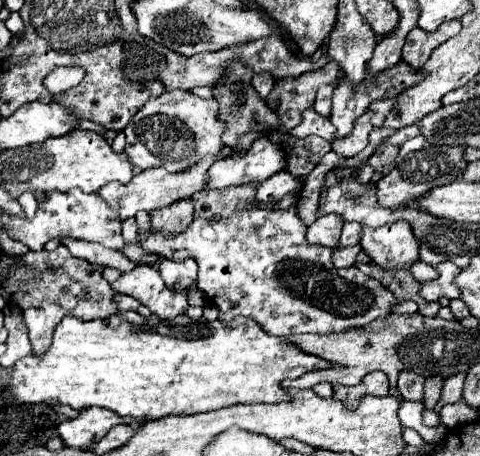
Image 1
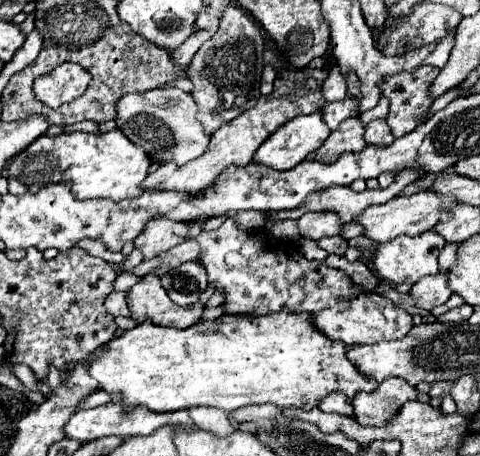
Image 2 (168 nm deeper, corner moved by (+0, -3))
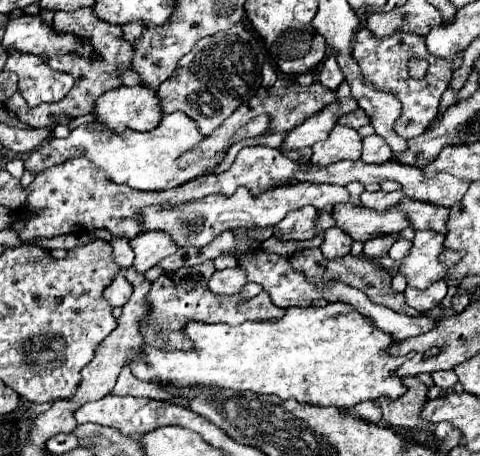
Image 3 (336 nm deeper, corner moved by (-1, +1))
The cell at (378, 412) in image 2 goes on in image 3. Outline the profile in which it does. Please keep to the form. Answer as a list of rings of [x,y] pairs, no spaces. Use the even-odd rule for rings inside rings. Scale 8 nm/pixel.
[[[403,378],[403,382],[407,386],[407,394],[397,400],[377,400],[379,408],[383,410],[383,420],[389,426],[427,430],[427,422],[419,418],[419,410],[423,410],[423,402],[427,402],[427,386],[419,382],[419,378]]]

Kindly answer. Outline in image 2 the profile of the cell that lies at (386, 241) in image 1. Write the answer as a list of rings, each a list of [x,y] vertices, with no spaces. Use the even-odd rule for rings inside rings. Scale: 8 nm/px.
[[[434,230],[430,232],[424,232],[420,236],[398,236],[390,242],[376,242],[374,244],[374,270],[378,272],[380,278],[384,280],[390,280],[394,284],[400,284],[400,282],[408,282],[408,284],[416,284],[422,276],[428,276],[428,274],[438,274],[438,252],[442,250],[444,246],[444,238],[440,234],[436,234]]]

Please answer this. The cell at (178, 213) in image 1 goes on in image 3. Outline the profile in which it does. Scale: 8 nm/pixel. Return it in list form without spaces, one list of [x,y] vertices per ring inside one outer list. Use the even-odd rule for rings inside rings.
[[[159,230],[139,234],[139,236],[131,238],[129,244],[131,244],[133,252],[135,252],[133,268],[139,274],[145,274],[149,268],[157,266],[157,262],[161,262],[163,258],[175,254],[175,250],[177,250],[171,236],[165,234],[165,232],[159,232]]]

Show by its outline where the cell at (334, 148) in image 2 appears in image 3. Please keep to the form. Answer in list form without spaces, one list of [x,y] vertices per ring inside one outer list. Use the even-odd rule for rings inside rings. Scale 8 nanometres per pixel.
[[[337,124],[329,138],[323,142],[317,142],[313,146],[313,156],[309,162],[315,162],[315,166],[329,166],[337,160],[359,160],[361,156],[361,138],[357,130]]]

